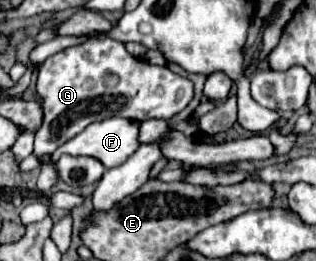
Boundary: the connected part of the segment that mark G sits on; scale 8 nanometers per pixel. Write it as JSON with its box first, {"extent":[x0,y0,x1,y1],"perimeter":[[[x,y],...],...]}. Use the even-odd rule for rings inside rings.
{"extent":[35,36,195,158],"perimeter":[[[89,36],[85,42],[65,48],[39,66],[37,96],[43,100],[45,120],[35,134],[37,158],[53,154],[57,146],[79,134],[93,122],[113,116],[143,122],[149,118],[169,120],[181,112],[195,96],[193,82],[173,74],[167,66],[141,64],[133,58],[123,42],[103,36]]]}

